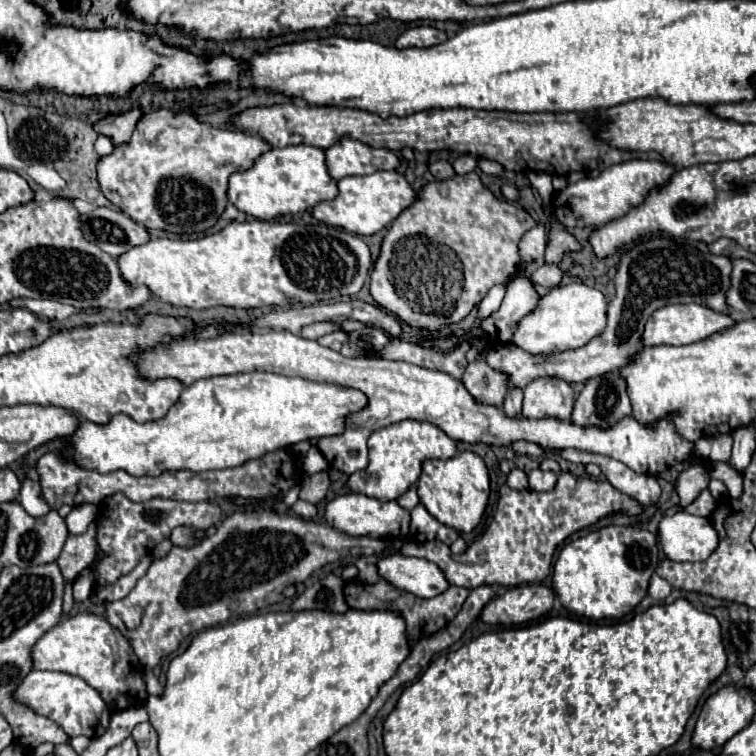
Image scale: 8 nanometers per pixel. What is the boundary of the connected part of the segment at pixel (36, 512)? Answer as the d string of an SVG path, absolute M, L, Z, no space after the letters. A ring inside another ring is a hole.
M24 478L22 488L20 488L20 504L34 518L38 518L50 510L50 506L46 506L46 502L42 502L42 498L38 498L38 486L40 486L38 482Z

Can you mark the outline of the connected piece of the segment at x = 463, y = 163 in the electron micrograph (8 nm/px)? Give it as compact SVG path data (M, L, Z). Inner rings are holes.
M462 154L452 162L452 166L454 166L456 174L468 174L468 172L472 172L476 168L476 160L470 154Z

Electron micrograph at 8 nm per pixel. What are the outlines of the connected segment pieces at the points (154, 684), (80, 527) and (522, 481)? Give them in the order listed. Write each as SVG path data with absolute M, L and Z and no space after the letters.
M144 670L144 682L146 682L146 692L148 694L162 694L162 684L158 682L158 678L152 674L152 670Z
M86 504L86 506L76 506L72 508L72 512L66 516L66 526L70 534L84 534L88 524L96 518L98 508L94 504Z
M514 468L510 474L508 474L508 482L506 482L510 488L514 490L528 490L528 478L526 474L520 470L520 468Z

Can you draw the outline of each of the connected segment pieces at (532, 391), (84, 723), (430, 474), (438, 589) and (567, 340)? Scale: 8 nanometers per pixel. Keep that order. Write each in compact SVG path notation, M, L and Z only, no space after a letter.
M538 378L524 388L524 418L558 418L568 420L574 406L574 392L568 382L558 378Z
M32 670L22 680L22 684L12 692L12 698L32 708L36 714L54 720L70 738L80 736L80 734L88 738L102 736L110 722L110 708L106 706L106 702L102 702L100 694L94 688L86 686L82 678L74 678L72 674Z
M460 452L448 460L426 460L418 478L418 496L426 510L444 526L458 532L472 532L488 504L490 476L484 460L474 452Z
M400 554L384 556L376 562L376 568L380 578L418 598L438 596L448 586L446 578L442 578L442 570L422 558L402 558Z
M580 282L556 286L540 296L536 308L514 326L512 344L534 356L580 348L590 342L594 334L600 334L602 326L606 326L606 306L608 302L604 294L596 288L588 288Z

